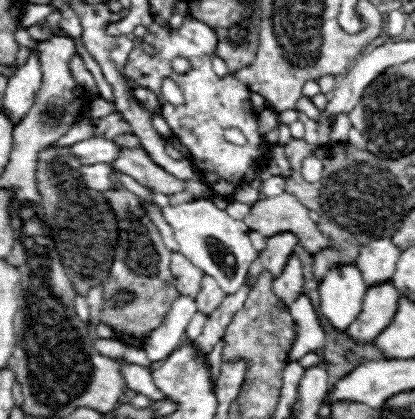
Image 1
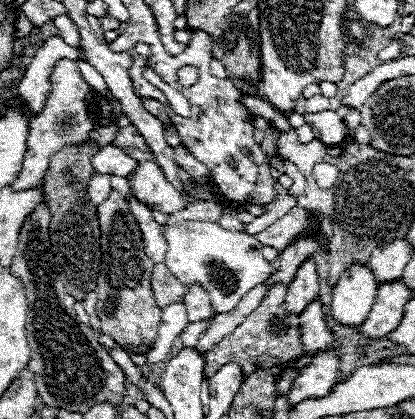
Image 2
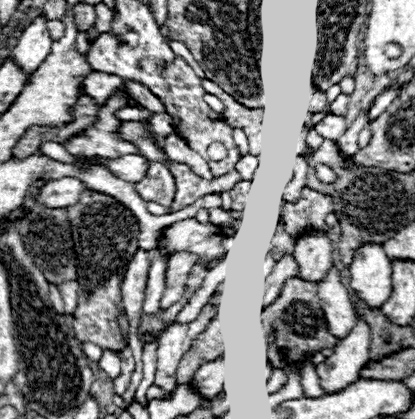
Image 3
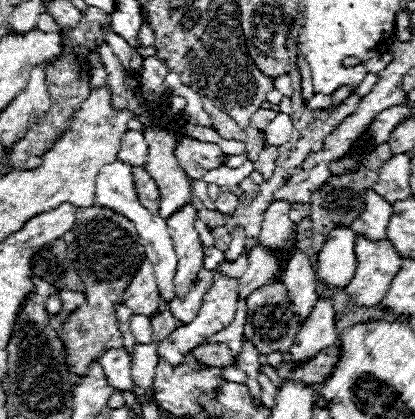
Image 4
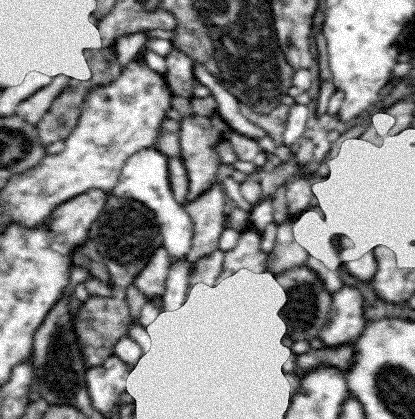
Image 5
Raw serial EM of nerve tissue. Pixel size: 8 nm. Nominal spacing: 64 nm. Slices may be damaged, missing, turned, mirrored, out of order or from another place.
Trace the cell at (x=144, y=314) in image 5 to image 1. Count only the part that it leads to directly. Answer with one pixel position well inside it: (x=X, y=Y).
(x=183, y=377)

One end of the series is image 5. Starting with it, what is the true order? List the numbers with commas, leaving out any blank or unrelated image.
5, 4, 3, 2, 1

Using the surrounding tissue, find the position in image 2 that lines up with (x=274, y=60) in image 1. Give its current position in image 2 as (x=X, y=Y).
(x=272, y=60)

